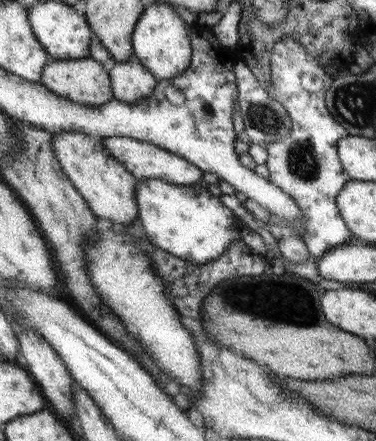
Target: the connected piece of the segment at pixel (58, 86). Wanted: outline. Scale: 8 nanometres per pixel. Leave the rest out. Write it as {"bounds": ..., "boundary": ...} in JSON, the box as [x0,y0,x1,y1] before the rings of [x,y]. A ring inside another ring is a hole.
{"bounds":[41,59,111,105],"boundary":[[[51,59],[42,71],[41,83],[57,95],[81,105],[104,105],[111,102],[109,75],[99,60]]]}

